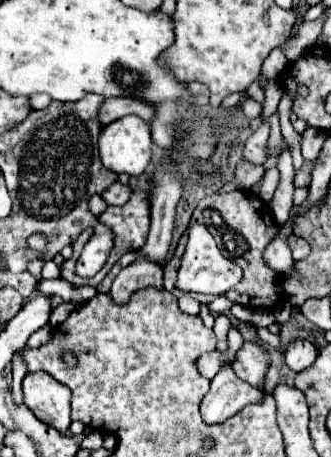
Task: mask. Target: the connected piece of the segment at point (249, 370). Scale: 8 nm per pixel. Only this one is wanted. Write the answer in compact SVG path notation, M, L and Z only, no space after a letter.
M261 341L245 343L243 349L239 351L239 357L233 363L233 371L237 373L237 377L257 389L259 389L259 381L265 379L267 369L269 369L269 351Z

